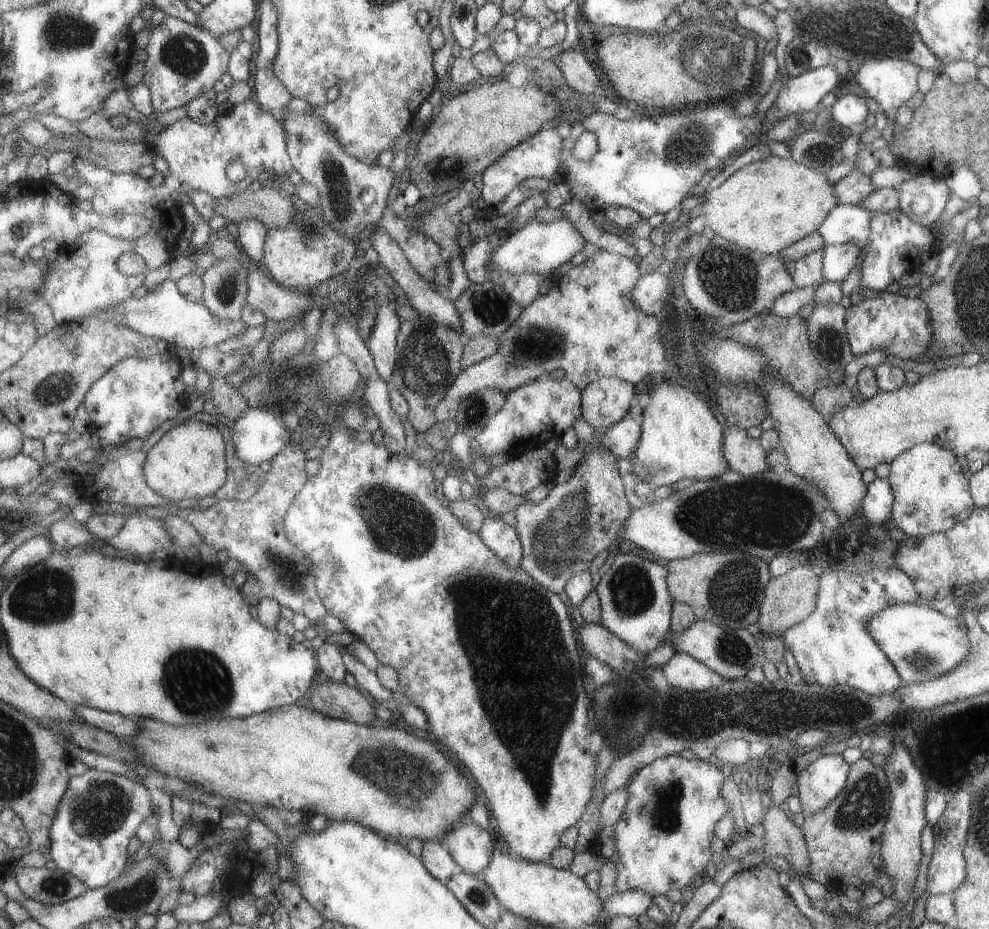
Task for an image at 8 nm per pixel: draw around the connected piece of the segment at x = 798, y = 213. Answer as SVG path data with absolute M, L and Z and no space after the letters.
M769 155L759 161L744 165L737 172L734 171L729 180L711 189L705 196L705 200L702 197L698 205L702 210L701 216L705 218L706 228L711 228L713 232L721 236L729 236L729 238L733 236L731 241L741 248L750 251L757 250L757 254L762 255L777 255L796 240L816 231L821 221L835 205L857 205L873 190L875 189L871 185L869 176L861 174L857 169L850 171L831 185L821 170L793 162L791 158Z

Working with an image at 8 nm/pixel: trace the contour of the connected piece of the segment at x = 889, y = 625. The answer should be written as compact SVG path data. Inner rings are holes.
M903 603L880 610L868 620L866 629L883 654L891 661L898 677L909 684L933 680L972 654L967 626L959 616L949 618L927 608L925 603Z

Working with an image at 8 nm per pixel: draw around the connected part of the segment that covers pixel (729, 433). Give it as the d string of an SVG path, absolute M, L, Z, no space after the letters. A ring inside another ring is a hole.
M730 425L724 432L724 455L729 467L745 476L769 469L765 464L766 452L758 439L752 439L744 430Z

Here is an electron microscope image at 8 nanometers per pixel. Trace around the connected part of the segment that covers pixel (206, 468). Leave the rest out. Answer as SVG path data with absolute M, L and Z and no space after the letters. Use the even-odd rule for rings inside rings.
M192 418L168 430L149 450L144 475L154 491L171 501L215 495L228 479L225 440L218 424L214 426Z

